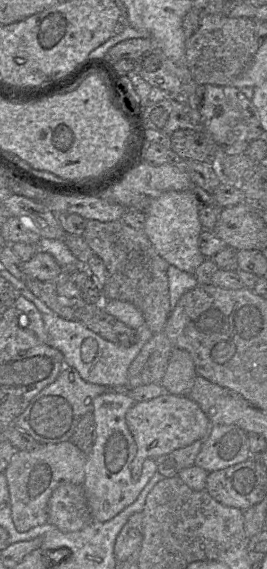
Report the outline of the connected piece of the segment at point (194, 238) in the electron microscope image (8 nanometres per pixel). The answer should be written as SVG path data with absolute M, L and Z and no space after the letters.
M192 190L168 191L156 198L148 208L143 231L156 252L171 266L195 274L206 260L199 249L199 236L203 227L199 221L199 203Z

